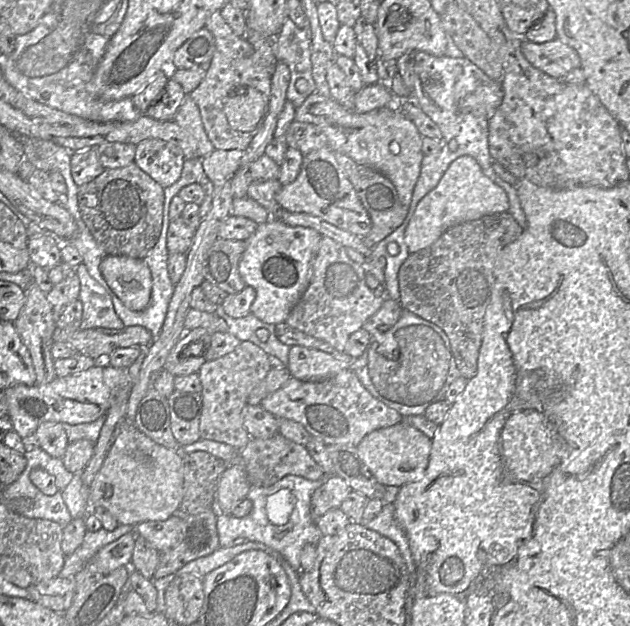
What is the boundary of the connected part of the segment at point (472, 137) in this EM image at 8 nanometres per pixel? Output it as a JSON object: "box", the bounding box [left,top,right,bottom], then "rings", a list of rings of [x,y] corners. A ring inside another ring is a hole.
{"box":[371,51,527,301],"rings":[[[417,51],[410,52],[410,57],[409,61],[414,63],[413,69],[420,77],[421,85],[421,90],[415,96],[415,102],[439,126],[445,146],[437,154],[424,155],[405,222],[371,249],[374,255],[383,256],[386,260],[384,268],[386,297],[396,301],[399,299],[398,271],[401,264],[410,255],[404,243],[406,225],[417,203],[439,183],[451,162],[456,158],[467,155],[476,159],[483,173],[506,192],[509,200],[507,212],[523,229],[527,225],[527,218],[521,207],[517,189],[503,181],[495,173],[493,170],[495,161],[492,159],[488,147],[489,119],[492,112],[502,103],[504,96],[501,85],[465,57],[450,58],[446,55],[437,57]],[[391,242],[399,245],[399,253],[396,255],[390,255],[386,250],[387,245]]]}

